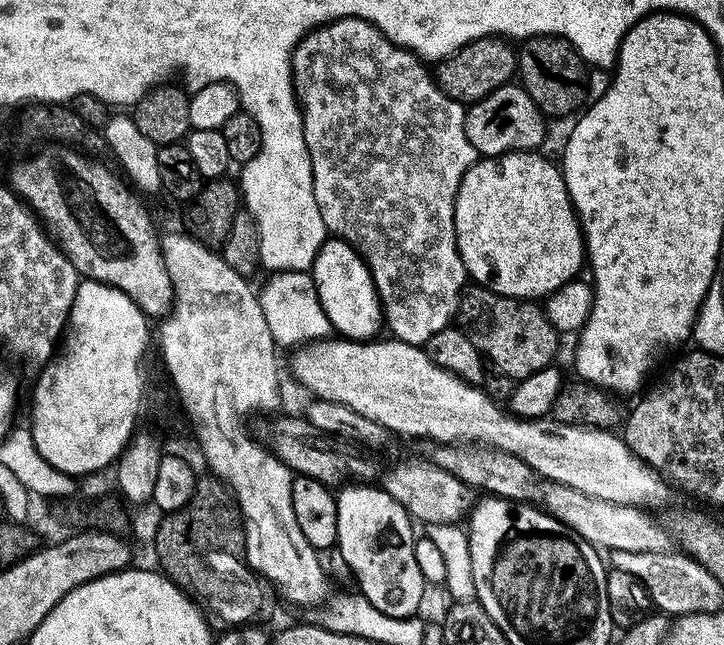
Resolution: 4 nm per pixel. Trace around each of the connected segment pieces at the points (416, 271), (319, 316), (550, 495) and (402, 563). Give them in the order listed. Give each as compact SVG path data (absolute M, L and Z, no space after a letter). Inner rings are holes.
M353 16L321 24L307 36L297 40L295 48L292 49L292 87L296 90L296 98L304 120L304 141L314 174L314 202L318 202L318 214L322 214L325 233L344 240L364 260L364 265L372 275L376 292L380 296L383 323L392 331L389 333L397 340L417 346L423 346L427 340L434 338L434 334L438 334L438 330L447 328L453 323L460 306L460 297L466 288L464 263L456 245L454 202L466 170L470 170L470 166L478 159L474 146L470 146L470 138L466 138L465 105L449 98L436 84L433 73L429 69L427 72L424 67L425 61L416 53L409 52L407 48L400 48L387 40L373 24Z
M311 271L274 272L267 278L269 280L265 282L264 289L259 289L258 295L262 314L266 314L266 326L270 326L270 334L281 349L292 350L333 335L332 323L330 318L326 318L326 310L322 310Z
M545 483L542 488L542 496L544 492L543 511L549 512L555 520L560 520L576 535L581 536L586 542L593 544L597 550L634 550L635 552L671 552L674 548L674 540L670 535L669 529L664 528L656 520L651 520L647 516L643 507L635 504L615 504L614 502L606 502L599 500L593 496L582 494L578 490L574 490L565 484Z
M352 484L341 492L335 493L336 497L336 543L340 548L340 556L344 564L356 575L356 584L359 595L364 596L382 614L395 620L407 620L408 617L417 615L421 610L420 603L424 600L426 581L424 575L418 570L418 558L414 558L414 546L417 537L412 536L414 521L408 511L400 505L395 498L385 492L383 487L367 488L364 484Z

